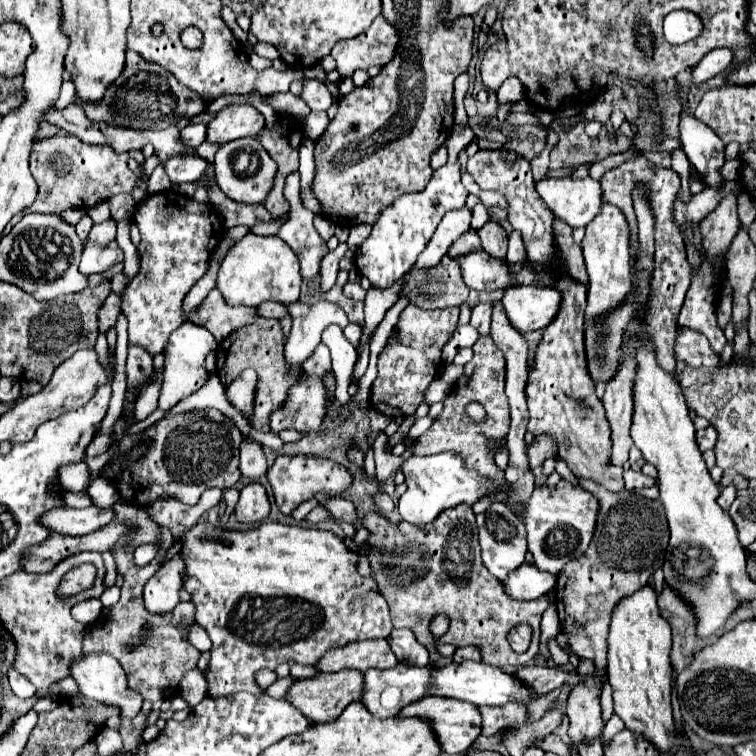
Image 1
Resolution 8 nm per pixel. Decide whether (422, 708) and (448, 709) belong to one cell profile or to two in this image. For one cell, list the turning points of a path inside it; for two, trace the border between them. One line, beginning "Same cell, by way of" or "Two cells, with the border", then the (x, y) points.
Same cell, by way of (436, 708)

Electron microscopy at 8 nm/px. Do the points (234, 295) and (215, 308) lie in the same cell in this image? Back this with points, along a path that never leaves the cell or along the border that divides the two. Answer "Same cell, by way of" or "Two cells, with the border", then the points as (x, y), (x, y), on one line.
Two cells, with the border (216, 287), (220, 291), (222, 298), (225, 300), (225, 303), (228, 304), (228, 306), (243, 306), (255, 308)

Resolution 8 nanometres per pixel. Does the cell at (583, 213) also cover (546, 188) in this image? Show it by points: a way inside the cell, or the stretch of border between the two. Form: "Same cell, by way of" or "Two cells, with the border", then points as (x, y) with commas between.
Same cell, by way of (581, 218)

